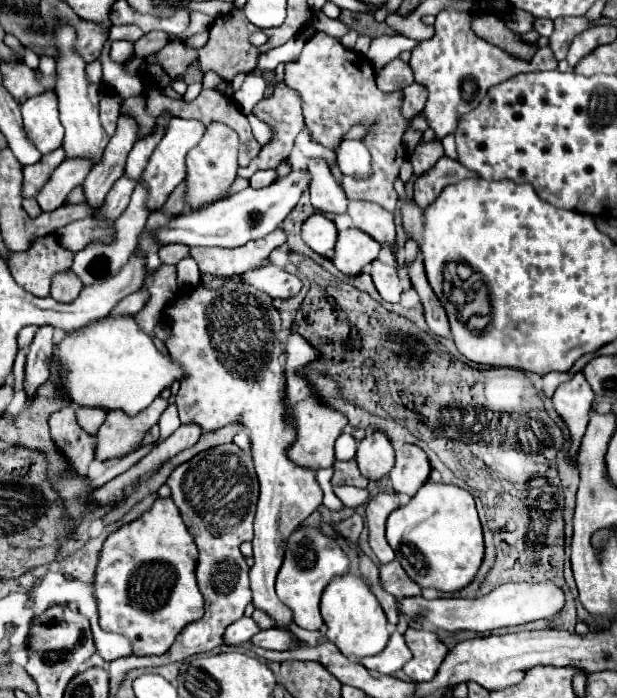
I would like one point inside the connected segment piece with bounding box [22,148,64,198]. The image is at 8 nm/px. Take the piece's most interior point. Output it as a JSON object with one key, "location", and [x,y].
{"location":[35,176]}

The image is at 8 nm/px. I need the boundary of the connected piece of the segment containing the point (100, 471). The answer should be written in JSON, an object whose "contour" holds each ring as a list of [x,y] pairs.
{"contour":[[[132,453],[106,462],[100,462],[94,459],[88,469],[88,475],[91,479],[91,489],[96,490],[102,487],[116,476],[130,469],[137,461],[135,457],[131,457],[131,454]]]}

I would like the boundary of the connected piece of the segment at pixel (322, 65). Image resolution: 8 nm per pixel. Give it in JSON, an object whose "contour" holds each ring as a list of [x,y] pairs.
{"contour":[[[316,32],[306,42],[298,60],[286,64],[286,84],[302,96],[304,124],[314,142],[336,152],[352,126],[366,126],[366,136],[362,142],[372,156],[372,174],[368,178],[344,176],[342,186],[348,198],[370,200],[394,212],[398,202],[394,180],[398,178],[400,166],[406,160],[402,134],[408,128],[408,122],[400,112],[404,94],[378,90],[374,82],[374,68],[368,58],[344,48],[338,38],[328,36],[326,32]]]}

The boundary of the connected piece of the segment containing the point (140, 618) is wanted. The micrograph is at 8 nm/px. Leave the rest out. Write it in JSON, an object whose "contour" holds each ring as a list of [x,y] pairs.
{"contour":[[[158,498],[152,508],[138,516],[134,522],[124,524],[116,532],[112,532],[100,550],[100,562],[96,568],[100,628],[104,632],[126,636],[132,644],[134,656],[164,654],[186,624],[196,622],[204,616],[204,600],[194,576],[196,558],[198,550],[194,538],[188,532],[178,508],[170,498]]]}

